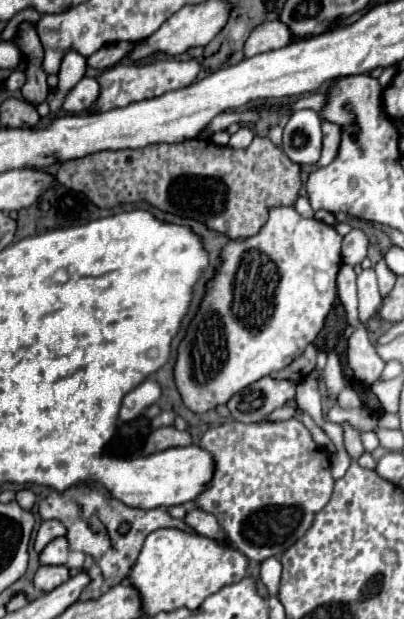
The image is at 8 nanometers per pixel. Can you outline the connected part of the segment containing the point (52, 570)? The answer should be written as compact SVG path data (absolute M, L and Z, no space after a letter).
M56 565L56 567L40 567L36 577L34 577L34 585L42 591L52 591L58 585L62 585L64 581L68 581L68 567L66 565Z

